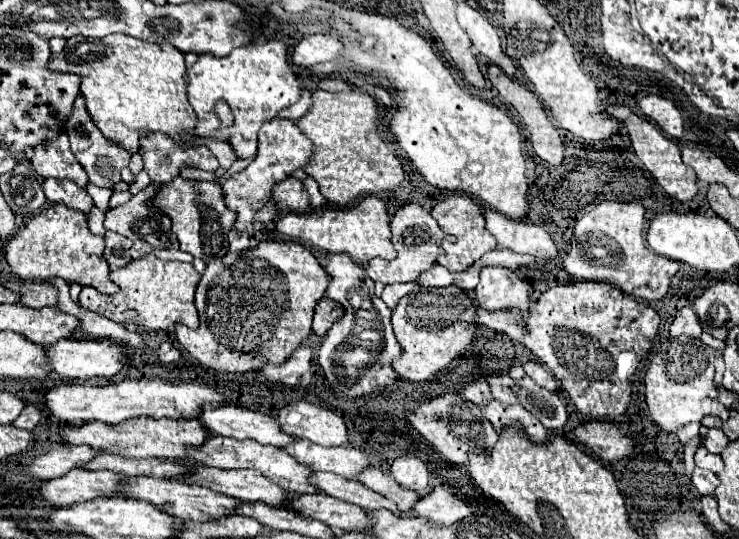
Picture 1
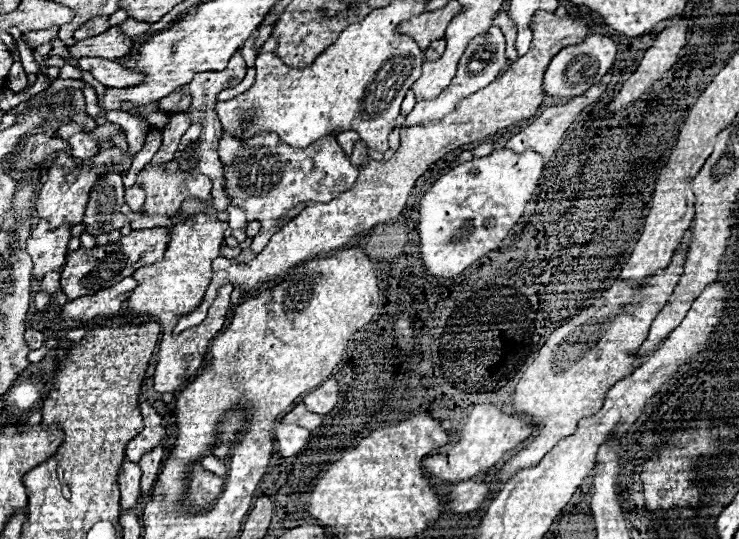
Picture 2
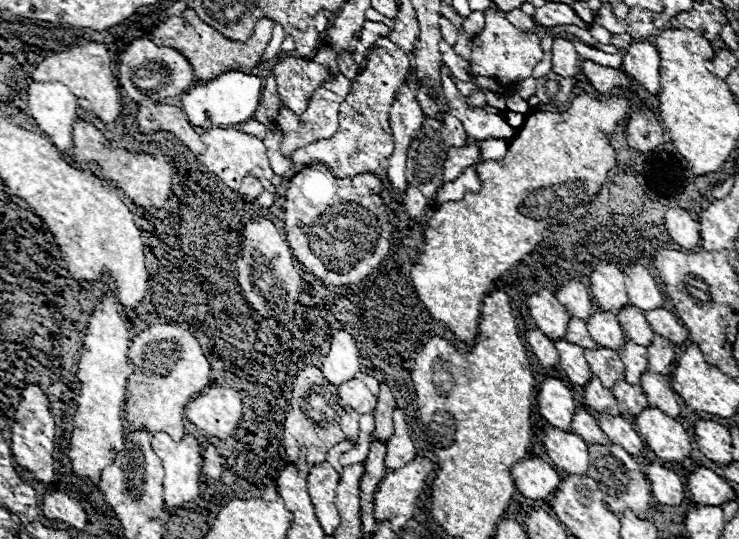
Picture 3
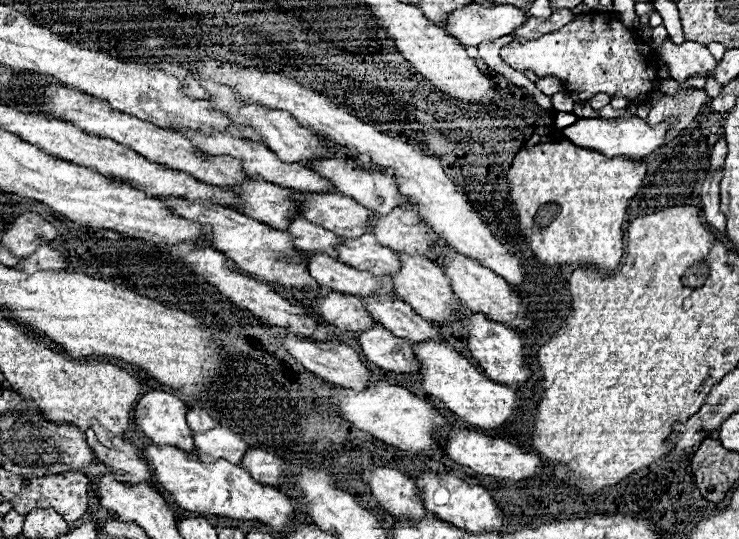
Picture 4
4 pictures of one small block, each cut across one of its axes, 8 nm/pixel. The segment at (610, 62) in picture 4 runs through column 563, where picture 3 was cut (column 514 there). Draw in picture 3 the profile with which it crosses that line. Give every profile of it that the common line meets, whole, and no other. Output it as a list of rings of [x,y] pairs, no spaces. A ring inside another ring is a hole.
[[[488,8],[484,14],[486,14],[486,26],[480,34],[472,38],[474,44],[470,58],[470,74],[482,88],[498,94],[506,94],[510,92],[510,86],[532,76],[534,66],[544,58],[544,50],[536,34],[528,34],[514,28],[500,10]]]

